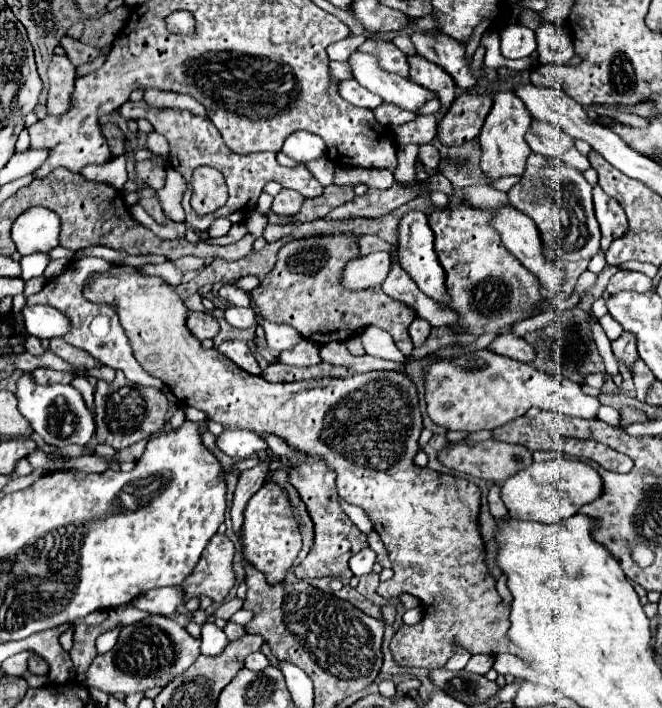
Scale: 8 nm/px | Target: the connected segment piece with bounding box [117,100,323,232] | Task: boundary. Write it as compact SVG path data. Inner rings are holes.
M145 100L141 102L125 102L119 110L119 116L127 118L127 120L137 120L137 118L147 118L153 128L163 134L167 140L169 140L169 164L183 176L185 184L189 184L189 178L191 178L191 172L197 168L197 166L211 166L211 168L217 168L223 176L225 176L225 182L229 186L229 200L225 202L223 208L215 210L213 214L205 214L205 216L199 216L191 204L189 204L189 186L187 186L187 192L183 196L183 210L187 214L187 224L191 224L195 230L201 230L205 232L211 224L213 218L217 216L223 216L223 218L229 218L233 224L237 222L243 222L247 216L251 216L251 212L255 210L257 206L257 198L263 190L263 186L271 180L279 182L281 186L285 188L291 188L291 190L297 190L301 196L305 198L315 198L319 194L323 194L323 186L317 182L317 178L307 170L305 164L299 164L295 168L285 168L281 164L277 164L275 160L275 154L271 152L255 152L255 154L237 154L233 150L229 150L225 144L223 144L223 138L219 136L219 130L211 124L209 118L201 118L201 116L195 116L187 110L153 110L145 104Z

